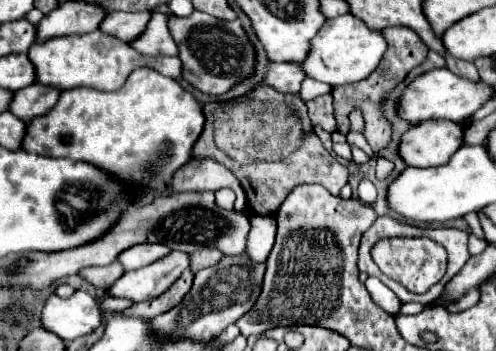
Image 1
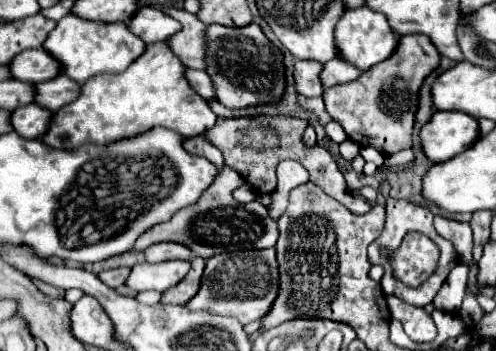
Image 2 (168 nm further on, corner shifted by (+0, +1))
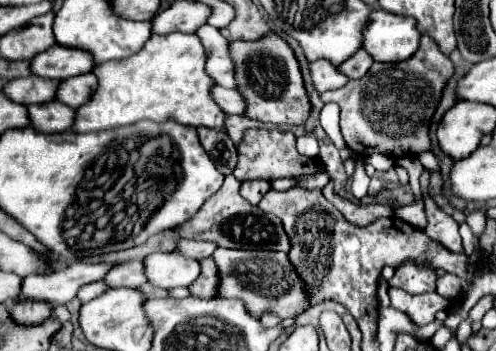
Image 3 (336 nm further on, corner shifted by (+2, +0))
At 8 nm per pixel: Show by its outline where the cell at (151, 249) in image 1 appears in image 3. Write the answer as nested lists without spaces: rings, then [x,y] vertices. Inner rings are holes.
[[[180,238],[176,244],[178,254],[182,254],[186,258],[194,258],[194,260],[202,260],[206,256],[212,256],[214,250],[216,250],[216,246],[210,242],[198,242],[198,240],[188,240],[188,238]]]

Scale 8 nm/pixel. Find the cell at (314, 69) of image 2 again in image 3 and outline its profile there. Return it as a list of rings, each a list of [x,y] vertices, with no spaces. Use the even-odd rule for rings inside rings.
[[[316,60],[310,64],[310,76],[312,76],[312,82],[314,82],[314,88],[322,94],[326,90],[336,90],[336,88],[342,88],[348,78],[342,76],[336,66],[332,66],[328,60]]]

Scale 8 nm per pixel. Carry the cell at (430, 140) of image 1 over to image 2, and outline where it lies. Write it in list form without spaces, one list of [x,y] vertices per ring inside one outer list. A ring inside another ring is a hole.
[[[438,111],[420,131],[424,153],[436,163],[448,161],[460,151],[466,151],[478,135],[478,119],[460,111]]]

